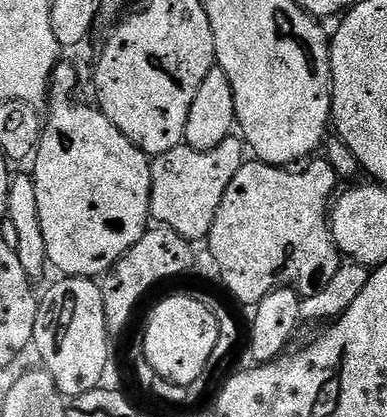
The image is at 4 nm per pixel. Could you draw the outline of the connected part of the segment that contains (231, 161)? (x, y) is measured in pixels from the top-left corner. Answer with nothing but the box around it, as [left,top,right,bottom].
[149,136,247,244]

